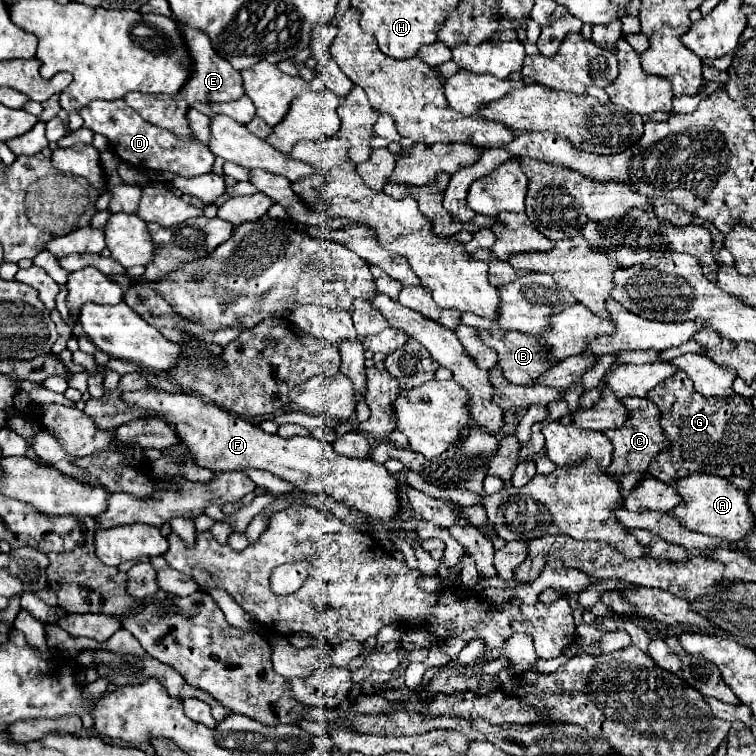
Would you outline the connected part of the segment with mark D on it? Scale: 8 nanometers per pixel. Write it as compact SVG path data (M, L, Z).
M96 99L96 101L88 103L86 107L82 107L80 115L84 119L84 127L108 137L114 153L132 167L154 169L154 171L172 171L178 177L186 177L186 179L206 175L212 171L214 155L204 143L200 143L198 139L196 141L180 141L174 133L164 131L164 129L144 121L122 99L118 99L118 101Z

